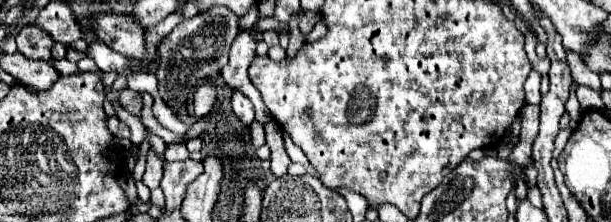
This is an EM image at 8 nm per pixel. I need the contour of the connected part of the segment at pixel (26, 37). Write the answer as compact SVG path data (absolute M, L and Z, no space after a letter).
M25 25L17 35L17 51L29 59L51 59L53 41L37 25Z

